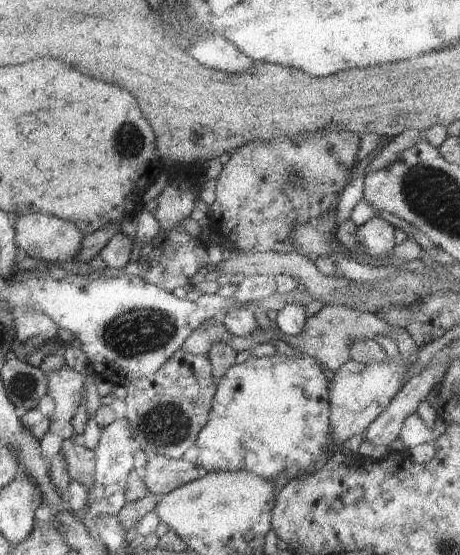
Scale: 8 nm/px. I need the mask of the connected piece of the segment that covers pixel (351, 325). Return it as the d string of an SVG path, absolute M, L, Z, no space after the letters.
M346 304L322 307L317 314L308 318L305 330L298 337L285 334L280 329L278 329L277 334L292 348L298 348L302 354L316 358L322 366L334 373L347 362L346 351L348 351L349 341L352 339L372 340L378 335L388 337L396 344L404 365L414 363L418 354L417 345L402 328L389 326L387 322L376 317L376 314L355 310Z

